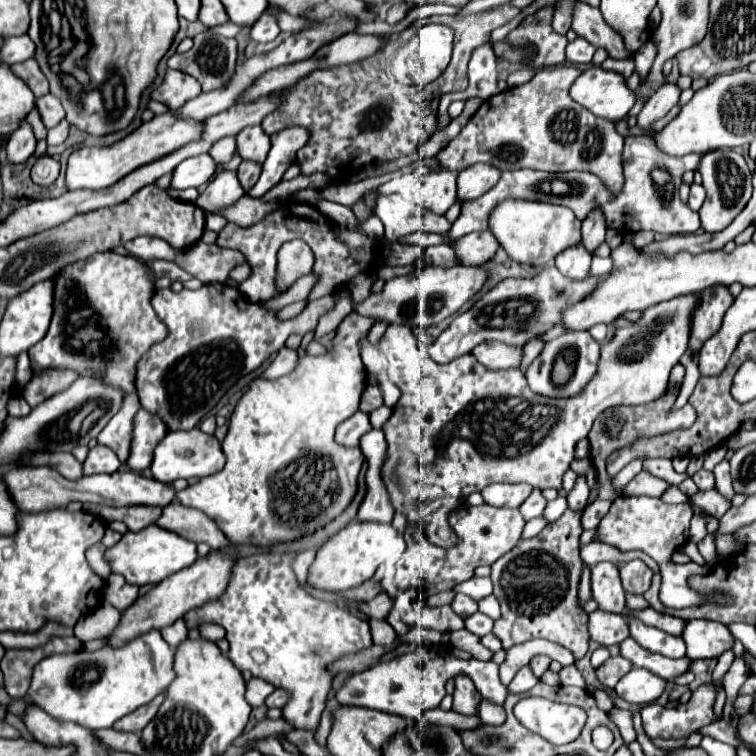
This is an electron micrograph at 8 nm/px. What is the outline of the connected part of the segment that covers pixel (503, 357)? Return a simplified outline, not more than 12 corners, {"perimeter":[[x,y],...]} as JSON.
{"perimeter":[[480,343],[472,355],[492,371],[520,367],[524,349]]}

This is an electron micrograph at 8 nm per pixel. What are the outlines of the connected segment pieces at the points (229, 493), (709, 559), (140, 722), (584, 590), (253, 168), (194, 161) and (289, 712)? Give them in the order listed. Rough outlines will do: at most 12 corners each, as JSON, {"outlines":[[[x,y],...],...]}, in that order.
{"outlines":[[[352,311],[328,353],[256,377],[224,469],[176,493],[230,543],[302,539],[354,499],[334,433],[366,387]],[[708,535],[698,543],[698,551],[708,565],[716,563],[714,537]],[[164,693],[114,723],[114,729],[140,733],[162,705]],[[586,567],[580,579],[580,603],[590,595],[590,569]],[[242,161],[238,181],[244,193],[260,177],[260,165]],[[210,155],[184,159],[172,177],[174,189],[198,189],[216,173]],[[294,553],[240,557],[188,611],[222,625],[230,661],[288,691],[282,719],[316,731],[326,667],[370,647],[352,603],[298,587]]]}

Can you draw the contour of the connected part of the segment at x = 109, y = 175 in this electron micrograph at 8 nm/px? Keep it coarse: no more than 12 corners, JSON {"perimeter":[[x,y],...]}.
{"perimeter":[[156,115],[112,147],[82,147],[66,185],[102,189],[202,137],[202,121]]}

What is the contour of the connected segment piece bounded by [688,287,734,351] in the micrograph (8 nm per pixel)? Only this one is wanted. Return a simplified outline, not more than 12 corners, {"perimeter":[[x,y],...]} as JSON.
{"perimeter":[[726,287],[702,291],[694,311],[690,349],[718,333],[734,297]]}

